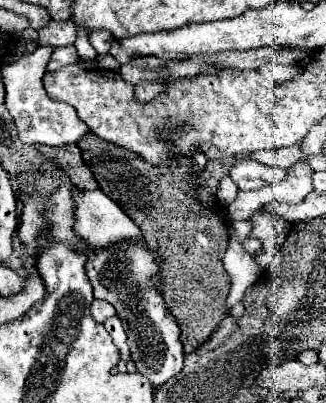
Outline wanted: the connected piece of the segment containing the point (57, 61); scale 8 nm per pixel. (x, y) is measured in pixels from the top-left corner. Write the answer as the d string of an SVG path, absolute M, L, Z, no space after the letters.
M67 45L63 49L55 47L53 49L53 57L51 57L47 69L49 71L55 71L55 69L59 69L63 65L71 65L71 63L77 63L77 51L75 51L75 47L73 45Z

